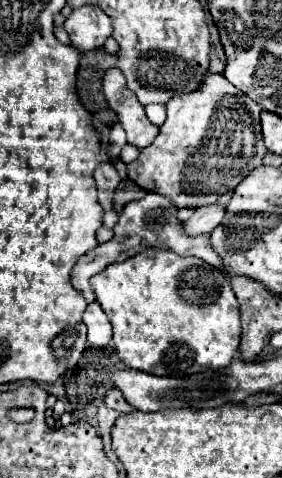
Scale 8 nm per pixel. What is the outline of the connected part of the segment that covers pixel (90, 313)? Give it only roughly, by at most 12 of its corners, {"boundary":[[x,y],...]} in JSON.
{"boundary":[[98,300],[88,304],[82,320],[88,344],[106,348],[112,326]]}

